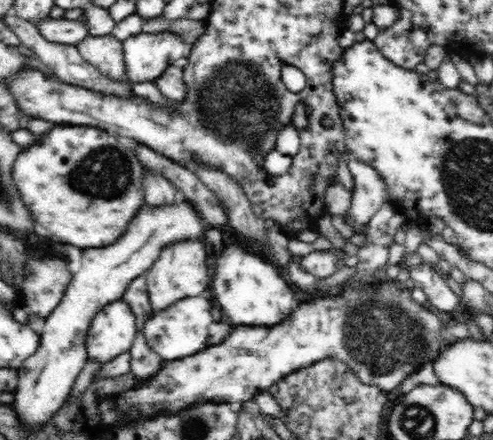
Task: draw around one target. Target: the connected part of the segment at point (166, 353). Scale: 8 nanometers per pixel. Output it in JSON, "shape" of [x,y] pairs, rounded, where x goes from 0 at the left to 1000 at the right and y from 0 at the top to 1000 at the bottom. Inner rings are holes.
{"shape":[[[424,668],[363,682],[329,709],[316,709],[294,730],[286,755],[300,786],[316,798],[331,818],[365,818],[389,809],[416,791],[424,768],[424,741],[430,725],[432,682]]]}

